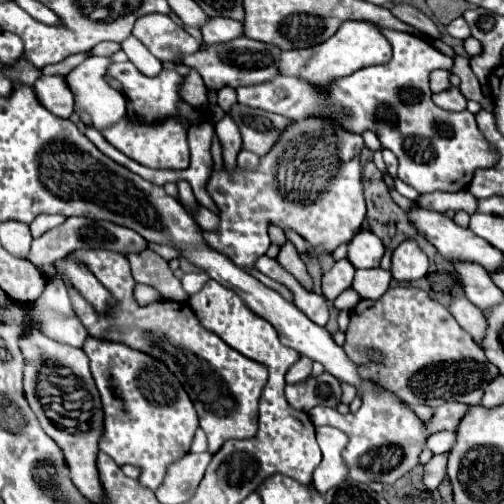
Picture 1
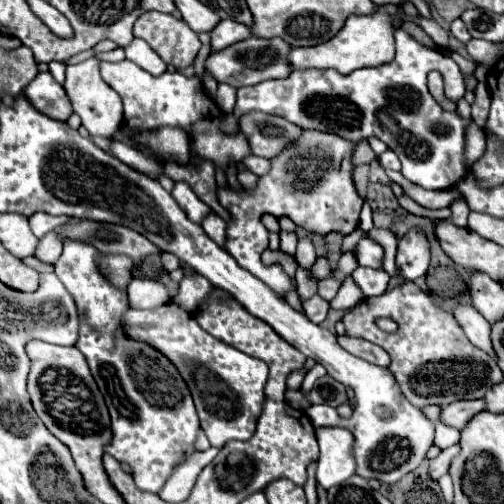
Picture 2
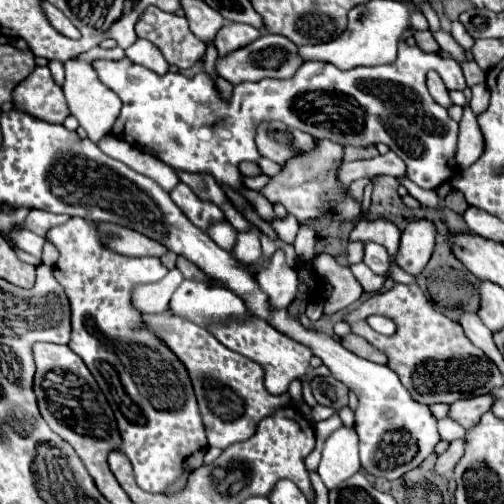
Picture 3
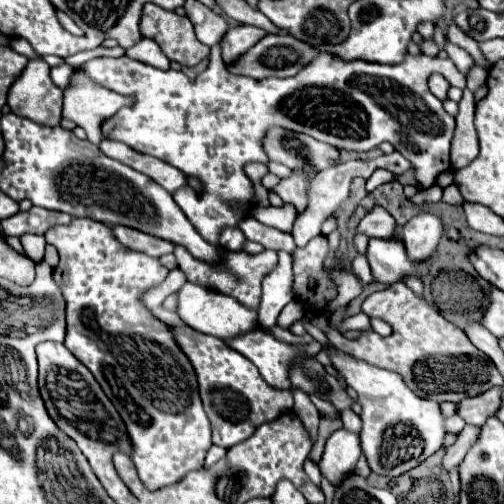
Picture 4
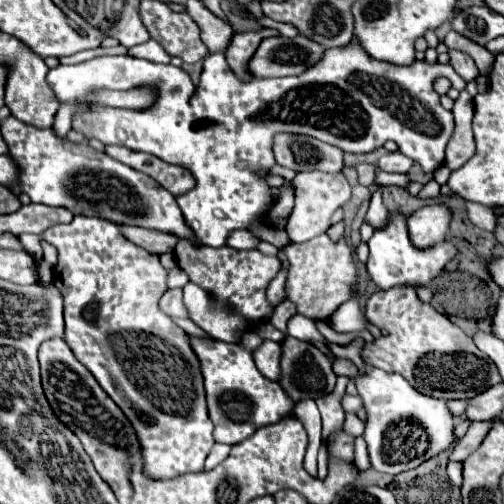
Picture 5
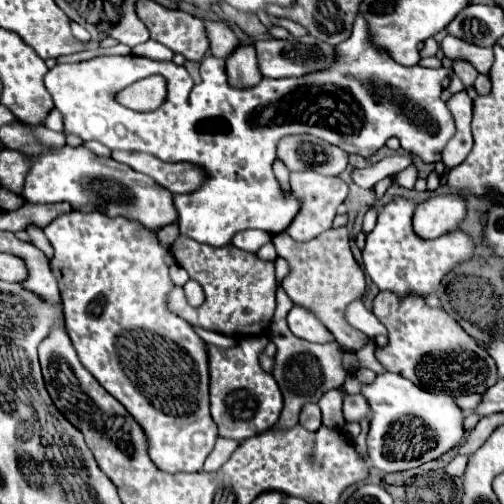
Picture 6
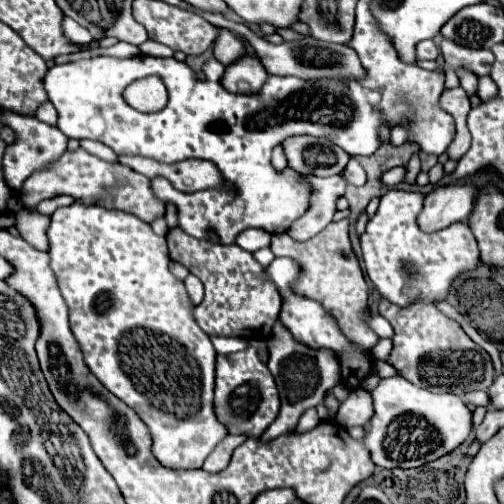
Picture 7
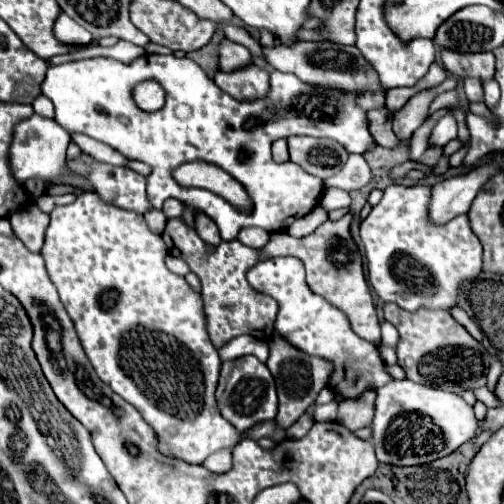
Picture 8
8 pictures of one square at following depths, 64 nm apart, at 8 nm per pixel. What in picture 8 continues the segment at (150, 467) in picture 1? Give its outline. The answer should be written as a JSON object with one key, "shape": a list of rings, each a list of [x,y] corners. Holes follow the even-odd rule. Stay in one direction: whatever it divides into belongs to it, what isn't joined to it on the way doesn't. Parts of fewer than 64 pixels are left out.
{"shape":[[[94,192],[78,194],[74,204],[58,206],[50,212],[50,224],[40,254],[96,374],[118,396],[136,406],[144,420],[156,430],[160,452],[182,458],[190,464],[202,464],[212,452],[220,448],[234,450],[244,438],[270,438],[276,444],[286,438],[284,428],[280,428],[276,420],[264,420],[248,432],[238,432],[220,414],[214,398],[220,356],[210,342],[202,294],[186,284],[184,276],[166,268],[166,244],[158,234],[150,232],[138,212],[116,208],[114,204],[100,200]]]}

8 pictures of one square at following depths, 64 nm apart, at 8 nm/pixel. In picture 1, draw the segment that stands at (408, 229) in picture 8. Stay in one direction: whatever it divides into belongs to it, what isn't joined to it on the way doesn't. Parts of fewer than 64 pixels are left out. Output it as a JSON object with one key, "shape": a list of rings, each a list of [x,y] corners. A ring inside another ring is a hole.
{"shape":[[[360,230],[350,242],[346,258],[354,264],[354,268],[380,268],[382,240],[368,236],[368,230]]]}

